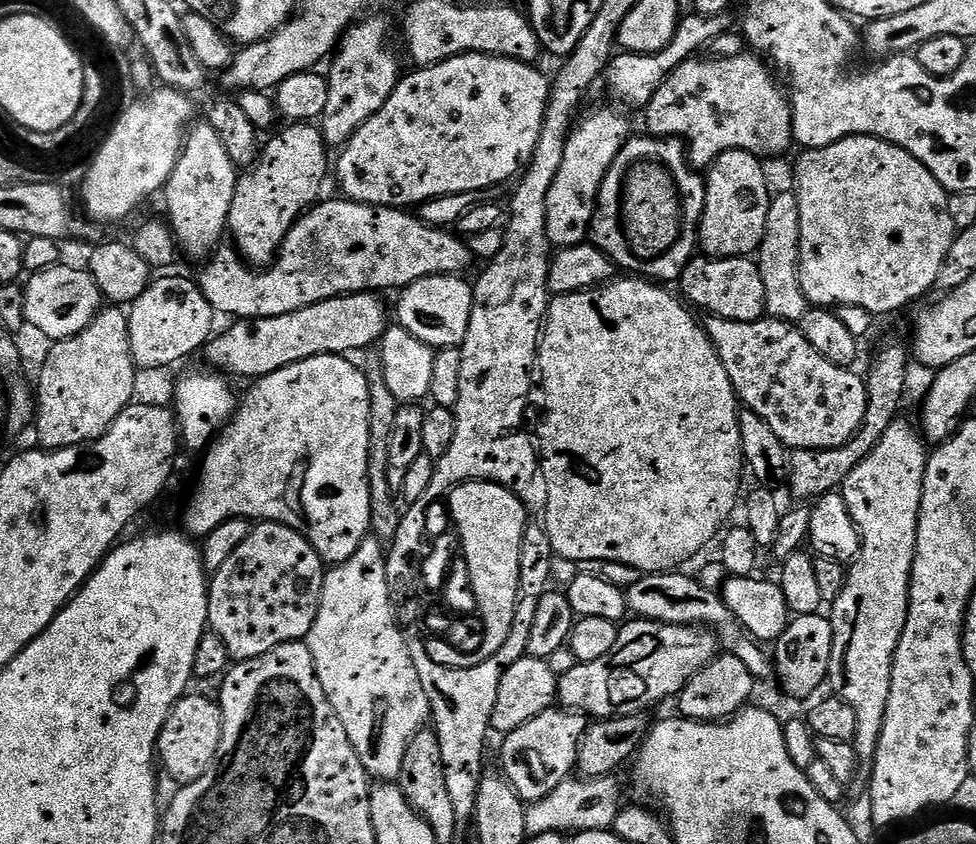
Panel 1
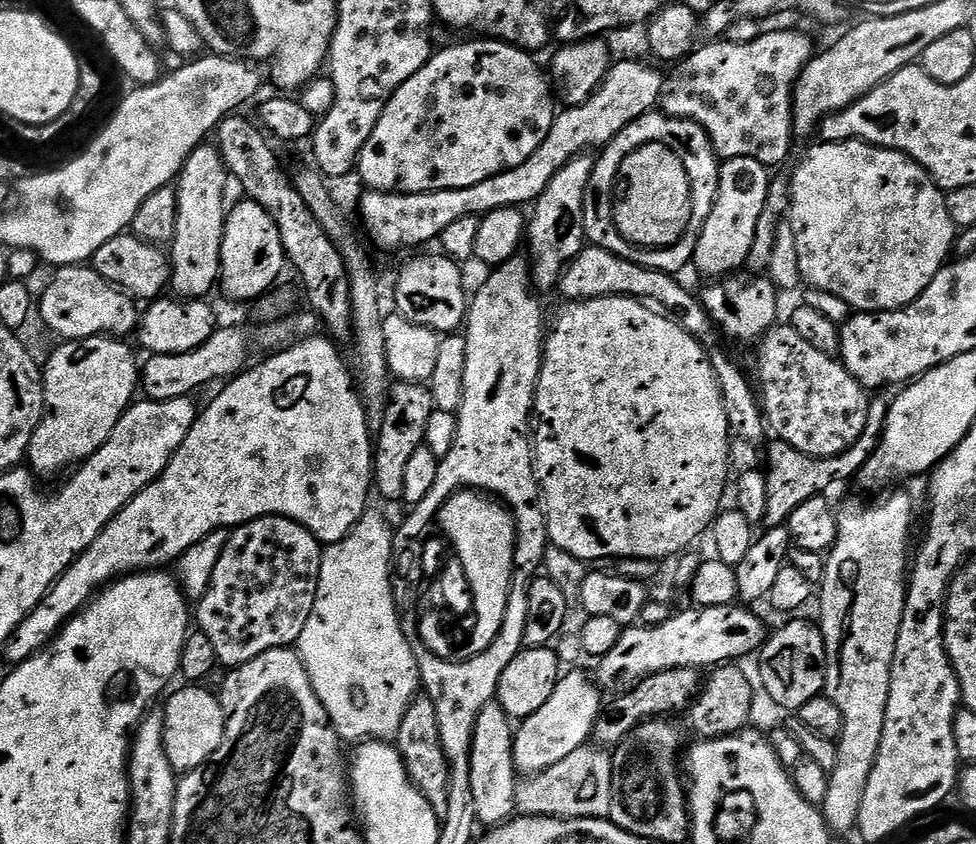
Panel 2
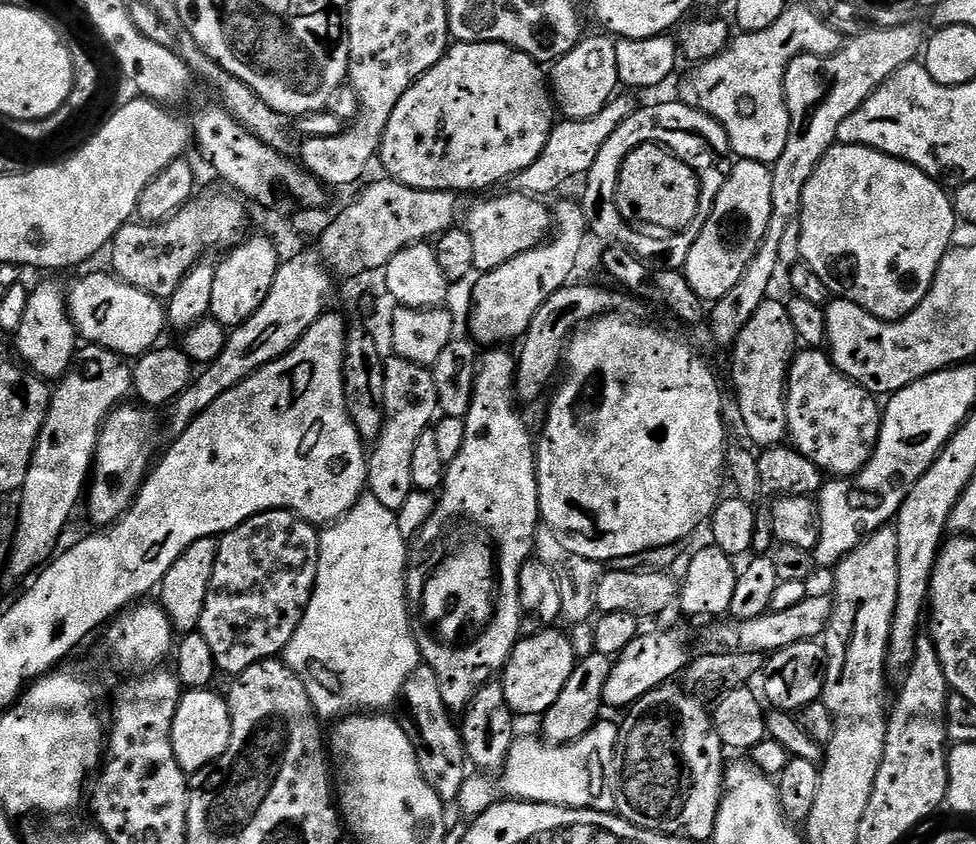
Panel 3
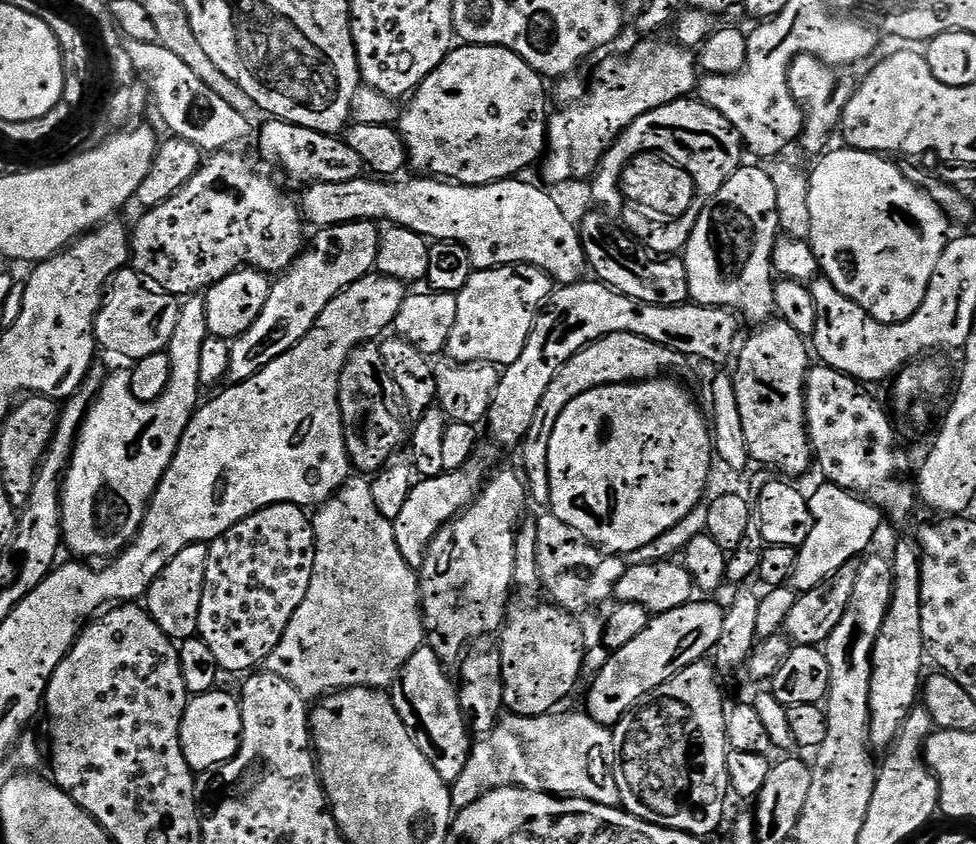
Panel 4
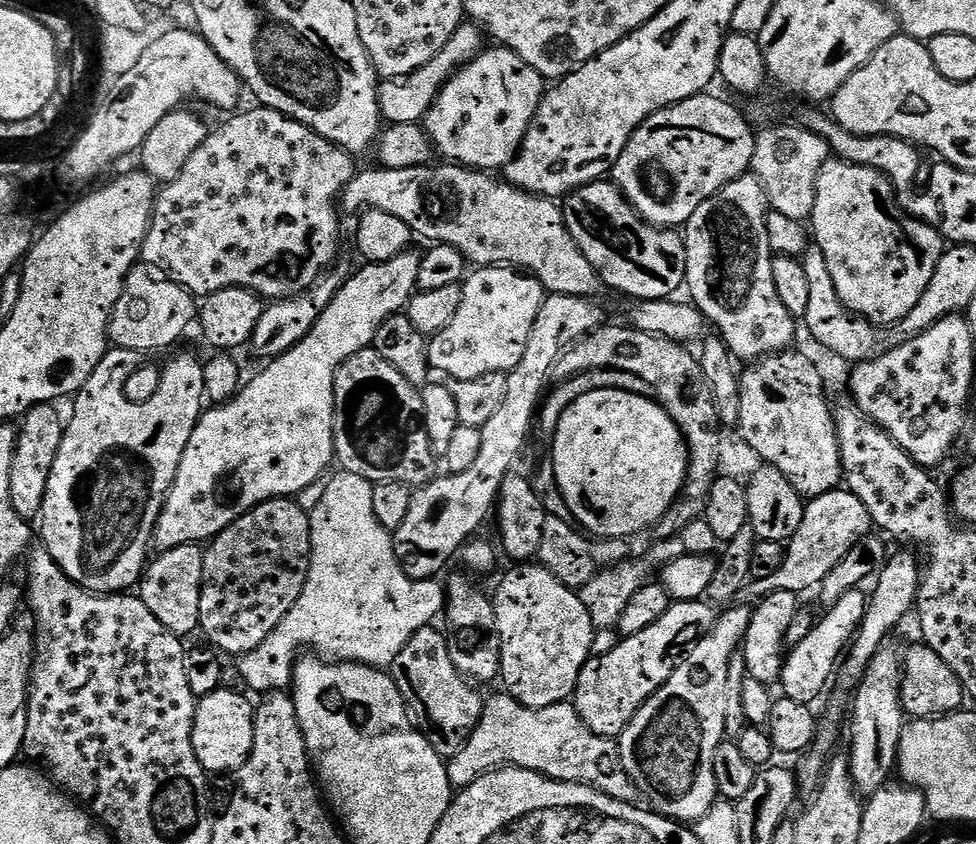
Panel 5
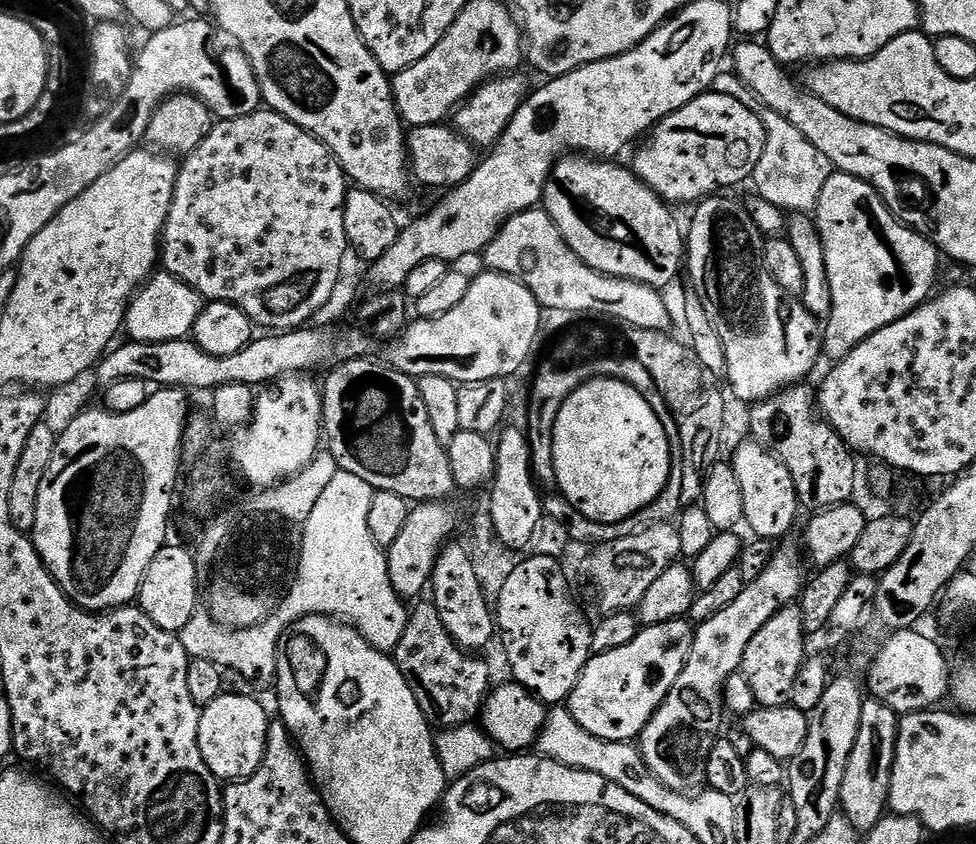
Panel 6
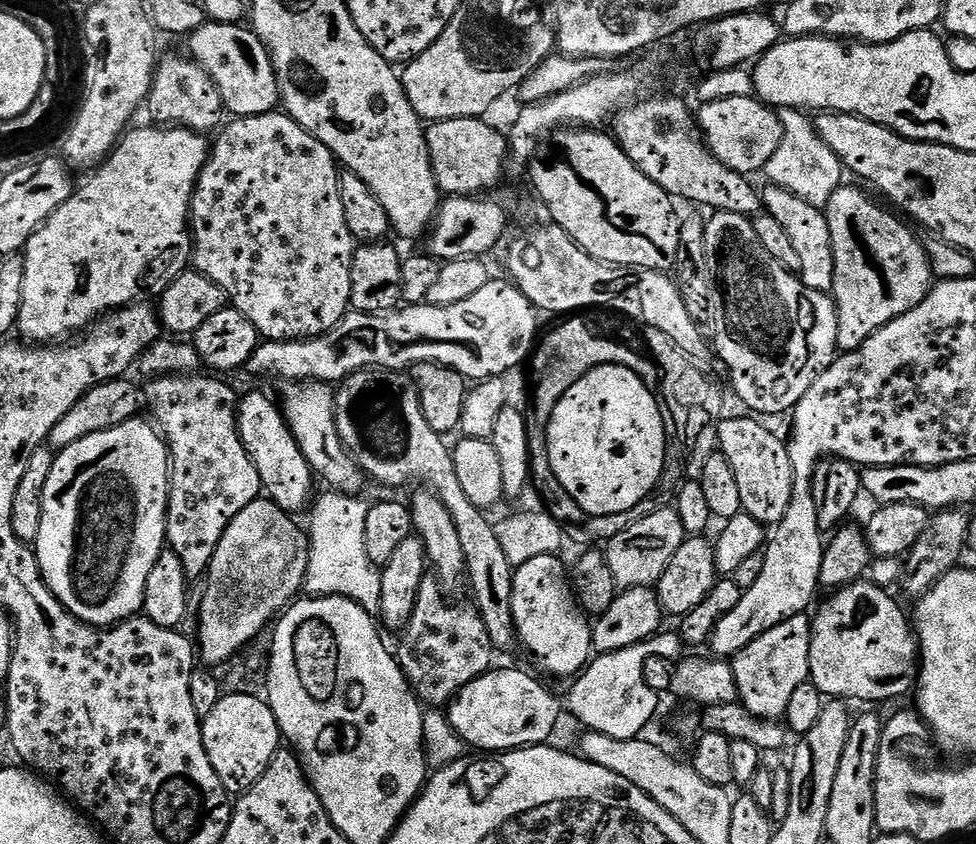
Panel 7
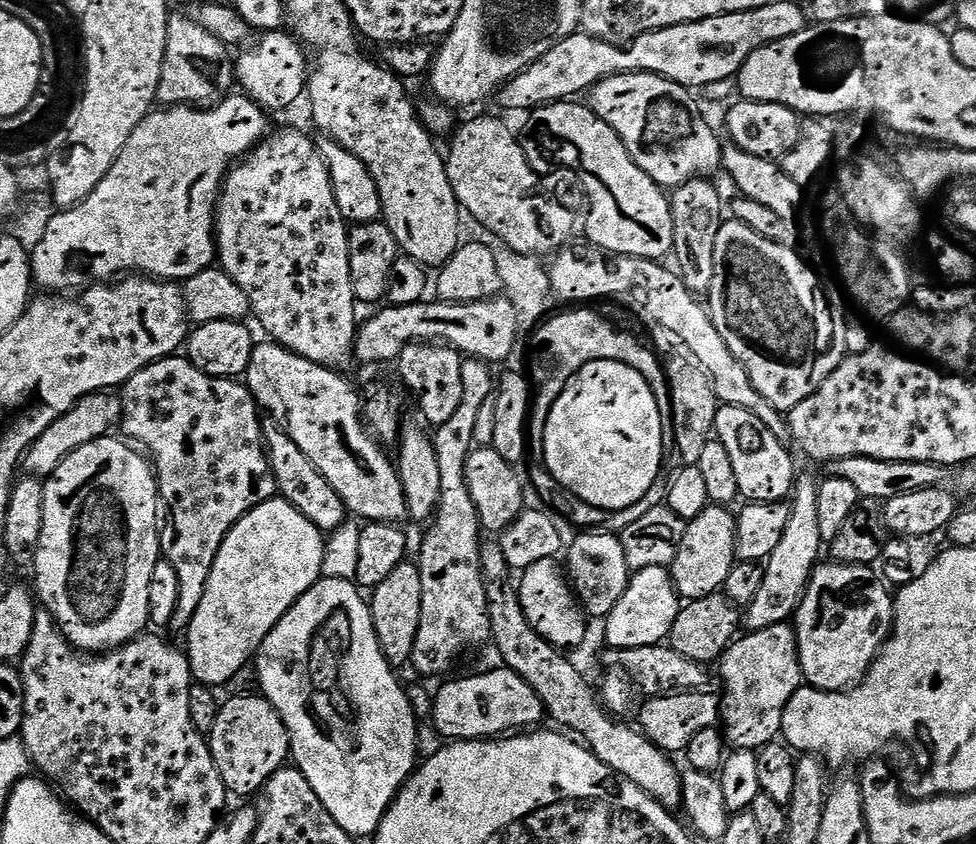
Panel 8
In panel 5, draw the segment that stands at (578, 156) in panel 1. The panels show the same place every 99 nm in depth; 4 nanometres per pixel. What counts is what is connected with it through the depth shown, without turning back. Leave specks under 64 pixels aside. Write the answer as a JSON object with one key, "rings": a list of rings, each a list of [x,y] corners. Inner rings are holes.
{"rings":[[[511,266],[477,267],[463,281],[462,287],[464,293],[462,303],[458,305],[458,314],[454,314],[450,326],[443,328],[428,341],[429,365],[435,371],[437,368],[438,371],[445,372],[452,380],[473,380],[495,372],[511,372],[514,366],[518,366],[518,362],[522,362],[522,354],[526,354],[526,342],[530,342],[534,318],[538,318],[538,310],[546,295],[544,287],[535,276]]]}

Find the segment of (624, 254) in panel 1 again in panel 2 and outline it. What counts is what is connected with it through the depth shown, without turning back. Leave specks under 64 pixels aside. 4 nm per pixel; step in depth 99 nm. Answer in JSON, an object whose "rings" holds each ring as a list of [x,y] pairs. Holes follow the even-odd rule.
{"rings":[[[653,110],[630,122],[626,130],[622,130],[606,147],[595,157],[590,174],[590,182],[586,190],[584,199],[584,234],[589,245],[610,250],[614,254],[628,254],[628,248],[618,240],[614,234],[614,218],[612,218],[612,194],[614,194],[614,182],[622,182],[622,172],[620,172],[620,156],[630,156],[630,158],[640,158],[640,150],[648,146],[662,146],[670,150],[676,158],[680,158],[680,164],[686,172],[688,188],[692,190],[692,198],[696,200],[696,214],[694,222],[690,228],[690,234],[684,238],[682,246],[678,246],[674,252],[666,256],[652,258],[652,268],[659,272],[671,272],[680,274],[684,267],[693,263],[696,254],[696,243],[704,229],[706,218],[710,218],[710,210],[716,201],[716,191],[720,185],[721,161],[712,148],[710,138],[702,126],[698,126],[692,120],[683,120],[673,116],[665,116],[659,110]]]}

